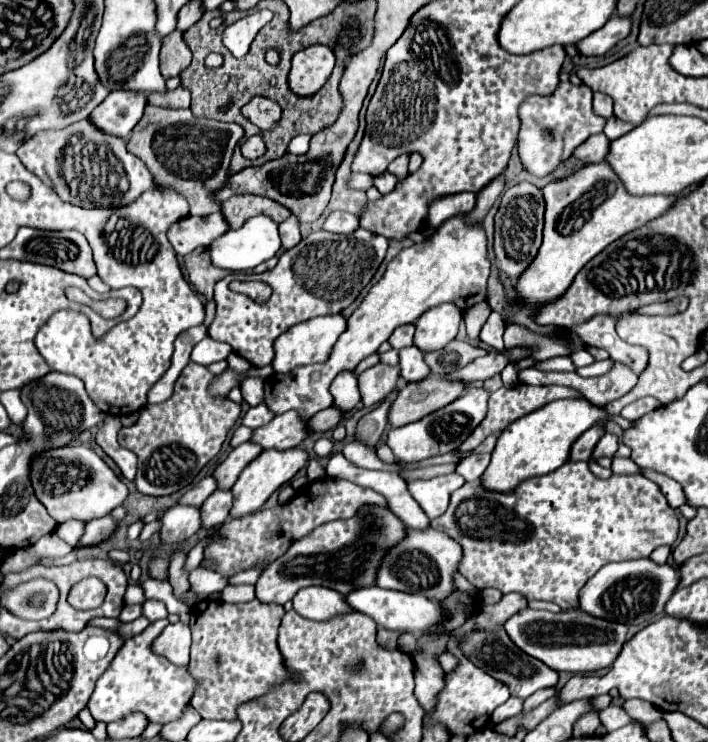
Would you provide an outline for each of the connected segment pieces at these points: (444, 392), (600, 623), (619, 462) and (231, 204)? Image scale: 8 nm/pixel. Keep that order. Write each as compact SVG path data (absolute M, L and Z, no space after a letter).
M426 377L420 383L406 383L398 391L396 401L390 407L390 425L402 427L414 423L440 407L446 407L454 399L462 397L466 391L466 383L448 381L446 377Z
M526 607L508 619L508 635L526 655L544 661L544 665L548 665L550 669L558 673L582 673L612 665L626 643L626 625L592 617L582 609L550 613Z
M612 457L612 467L610 469L612 469L612 473L618 473L618 475L640 473L636 463L632 459L624 459L624 457Z
M236 195L222 203L222 213L226 215L226 221L230 223L230 229L242 227L250 217L254 215L268 215L274 221L282 223L292 213L288 207L260 195Z

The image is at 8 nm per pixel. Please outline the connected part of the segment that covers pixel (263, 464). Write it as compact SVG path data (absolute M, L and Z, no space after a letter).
M292 447L292 449L284 449L284 451L278 451L278 449L276 451L274 449L266 451L264 449L260 453L260 457L256 457L256 461L252 461L252 465L248 465L248 469L244 469L244 473L240 473L236 485L232 487L234 505L232 505L230 515L232 517L242 517L242 515L258 511L278 487L288 483L308 463L308 457L310 457L308 451L300 449L300 447Z

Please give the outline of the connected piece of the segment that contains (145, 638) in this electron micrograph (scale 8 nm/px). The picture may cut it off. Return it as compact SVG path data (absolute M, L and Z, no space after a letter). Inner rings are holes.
M168 619L154 621L140 635L124 641L106 673L98 679L96 689L88 701L88 709L96 721L112 723L132 713L144 713L150 723L166 725L170 721L178 721L184 715L198 683L188 673L187 667L176 666L152 652L154 639L162 633L166 625Z

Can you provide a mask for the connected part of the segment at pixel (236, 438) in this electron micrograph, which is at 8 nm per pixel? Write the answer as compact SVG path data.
M243 425L239 426L235 430L230 440L230 445L234 448L243 442L249 441L251 439L252 433L253 431L250 428L245 427Z

